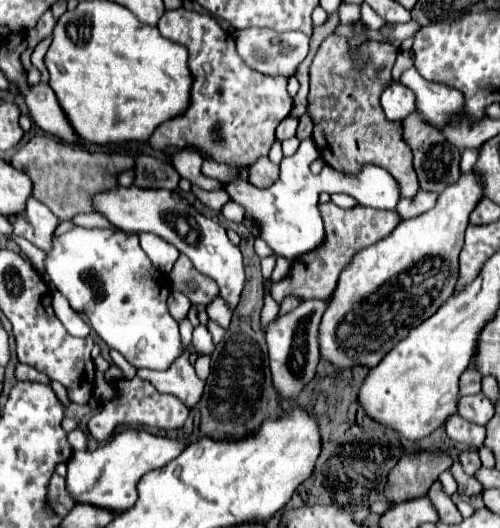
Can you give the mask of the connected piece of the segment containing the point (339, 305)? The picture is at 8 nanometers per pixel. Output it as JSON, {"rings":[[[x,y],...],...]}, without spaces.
{"rings":[[[465,173],[459,177],[455,185],[449,185],[437,199],[437,205],[423,213],[421,217],[413,217],[409,221],[401,221],[395,231],[383,241],[359,251],[347,269],[341,273],[339,285],[331,297],[331,305],[327,307],[321,327],[319,327],[319,345],[321,355],[331,361],[335,367],[349,369],[353,365],[375,367],[413,327],[431,317],[455,291],[457,269],[459,269],[459,253],[463,247],[463,235],[469,225],[469,215],[477,207],[477,201],[483,197],[483,183],[475,173]]]}

